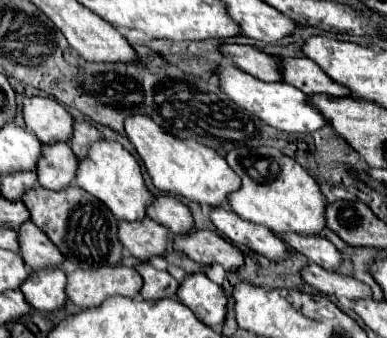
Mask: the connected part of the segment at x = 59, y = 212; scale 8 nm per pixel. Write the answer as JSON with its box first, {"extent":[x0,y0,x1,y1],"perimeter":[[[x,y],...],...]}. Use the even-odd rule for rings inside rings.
{"extent":[23,185,123,269],"perimeter":[[[69,185],[61,191],[51,189],[31,189],[23,203],[29,207],[31,221],[47,233],[51,241],[59,247],[67,261],[81,269],[97,269],[105,265],[119,265],[123,259],[123,243],[119,241],[119,221],[117,217],[93,195],[77,185]]]}

